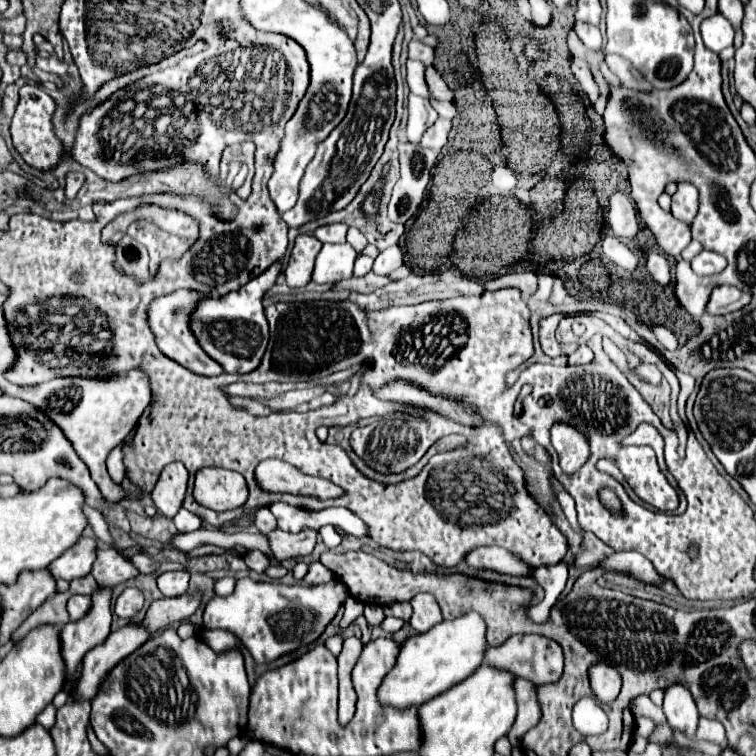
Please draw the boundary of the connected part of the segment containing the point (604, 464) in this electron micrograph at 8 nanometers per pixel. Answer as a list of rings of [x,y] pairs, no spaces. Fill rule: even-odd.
[[[601,459],[596,464],[596,468],[599,468],[600,471],[608,473],[610,476],[615,478],[620,484],[624,486],[627,493],[629,494],[629,497],[638,504],[643,504],[642,500],[640,500],[637,495],[633,492],[633,490],[630,488],[630,486],[626,483],[624,480],[624,476],[619,471],[616,464],[608,459]]]

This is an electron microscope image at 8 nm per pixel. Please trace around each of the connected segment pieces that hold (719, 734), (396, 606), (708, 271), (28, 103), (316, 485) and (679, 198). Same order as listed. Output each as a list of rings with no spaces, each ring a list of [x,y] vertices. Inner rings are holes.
[[[701,718],[699,720],[699,728],[697,728],[697,738],[721,744],[725,740],[725,730],[723,730],[723,726],[717,720]]]
[[[409,602],[393,603],[384,607],[385,616],[394,616],[409,622],[412,615],[412,607]]]
[[[703,250],[699,256],[695,256],[695,258],[691,260],[691,266],[693,266],[693,270],[695,270],[699,276],[711,276],[711,274],[723,272],[725,266],[727,266],[727,260],[725,260],[721,254]]]
[[[39,86],[21,88],[21,100],[15,112],[15,122],[11,122],[13,146],[21,154],[25,164],[41,174],[53,172],[62,161],[64,154],[62,143],[53,134],[53,124],[51,124],[53,112],[55,112],[55,100],[47,96]]]
[[[263,460],[257,466],[257,480],[263,484],[265,490],[277,492],[291,492],[291,494],[309,494],[323,498],[335,498],[343,494],[343,490],[329,480],[299,474],[295,466],[281,462],[281,460]]]
[[[679,182],[677,184],[677,192],[673,194],[673,202],[671,202],[671,214],[687,224],[693,222],[695,214],[697,214],[697,188],[691,186],[689,182]]]

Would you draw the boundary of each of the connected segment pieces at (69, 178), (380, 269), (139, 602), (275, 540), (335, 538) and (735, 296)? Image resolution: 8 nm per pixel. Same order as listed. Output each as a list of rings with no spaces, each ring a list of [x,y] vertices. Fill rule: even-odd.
[[[70,172],[66,176],[66,185],[64,188],[65,196],[69,199],[75,198],[79,189],[83,186],[85,182],[85,176],[81,173]]]
[[[391,246],[391,248],[385,248],[385,250],[375,258],[373,272],[375,272],[375,274],[391,274],[391,272],[395,272],[401,264],[403,264],[403,252],[401,252],[401,248],[399,248],[399,246]]]
[[[125,588],[115,600],[115,614],[131,620],[143,608],[143,594],[137,588]]]
[[[275,530],[269,534],[269,544],[279,562],[295,556],[307,556],[313,552],[317,542],[315,530],[303,530],[299,534],[287,534],[281,530]]]
[[[323,526],[319,532],[321,532],[325,546],[339,546],[341,544],[341,536],[337,534],[337,530],[333,526]]]
[[[723,284],[713,290],[711,300],[707,304],[707,312],[709,314],[729,314],[735,310],[741,310],[749,302],[751,302],[751,294],[739,290],[737,286]]]

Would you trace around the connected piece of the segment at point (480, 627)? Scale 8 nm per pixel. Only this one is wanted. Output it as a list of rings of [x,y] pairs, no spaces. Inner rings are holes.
[[[467,612],[459,618],[435,624],[425,634],[415,634],[413,638],[407,638],[407,642],[401,646],[397,664],[385,676],[379,688],[379,700],[383,704],[391,704],[397,708],[405,708],[411,704],[425,704],[431,698],[453,688],[455,684],[463,682],[483,664],[487,650],[485,634],[487,626],[483,618],[475,612]]]

